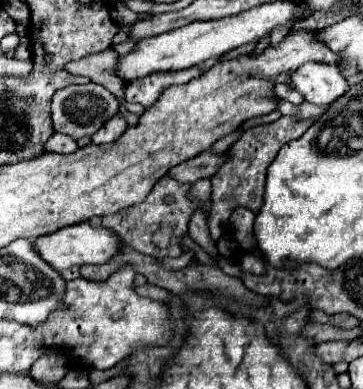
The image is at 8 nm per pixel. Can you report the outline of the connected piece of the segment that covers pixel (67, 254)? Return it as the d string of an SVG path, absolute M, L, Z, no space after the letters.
M78 223L78 225L58 229L58 231L50 233L50 235L38 237L32 243L32 247L50 267L54 267L56 271L64 271L64 269L74 267L74 265L78 265L78 267L80 265L102 265L108 259L112 259L112 255L118 253L120 243L122 243L120 237L114 231L104 229L102 225L92 227L90 223Z

